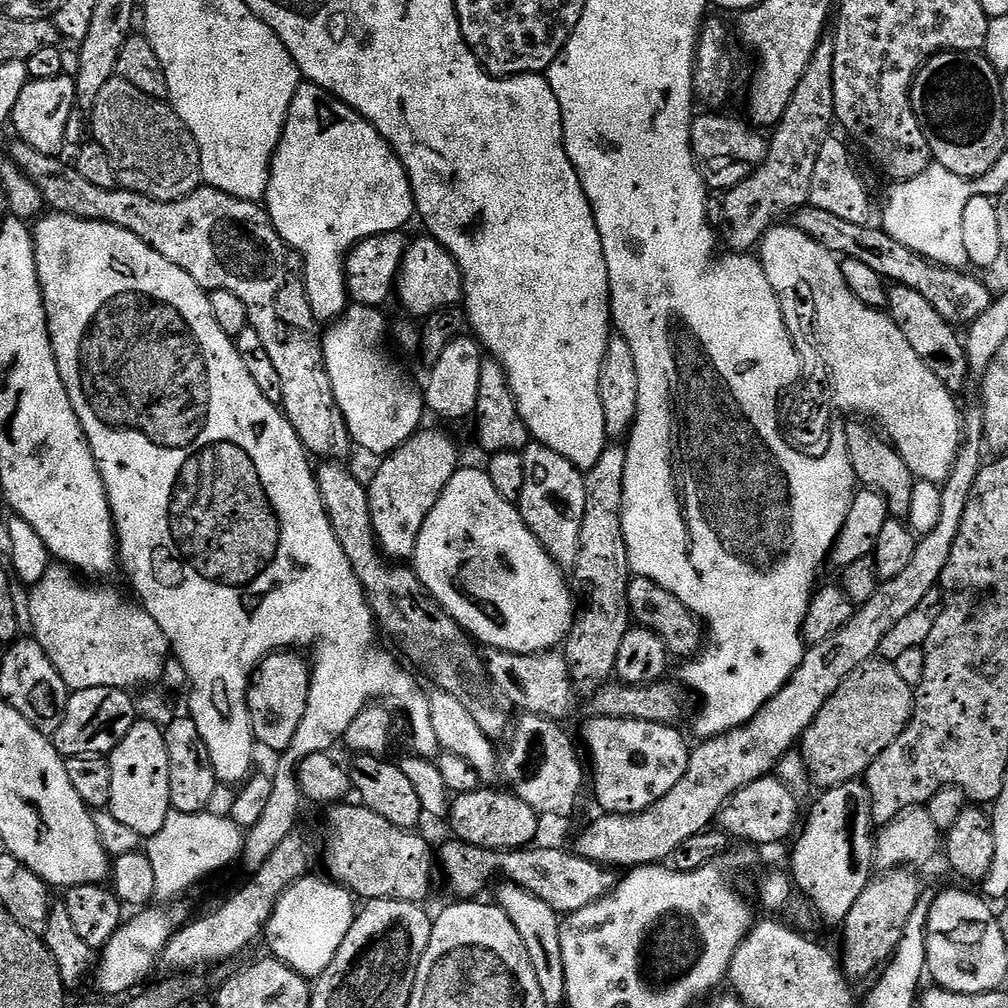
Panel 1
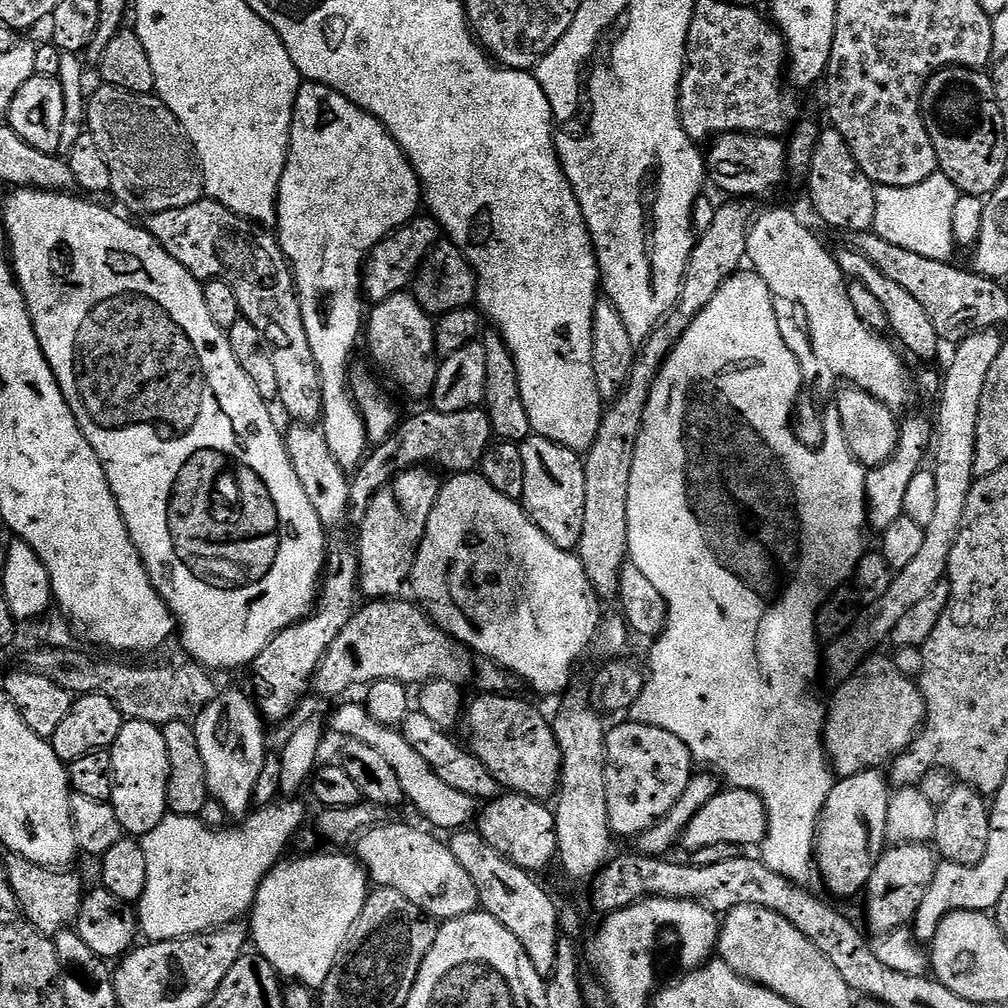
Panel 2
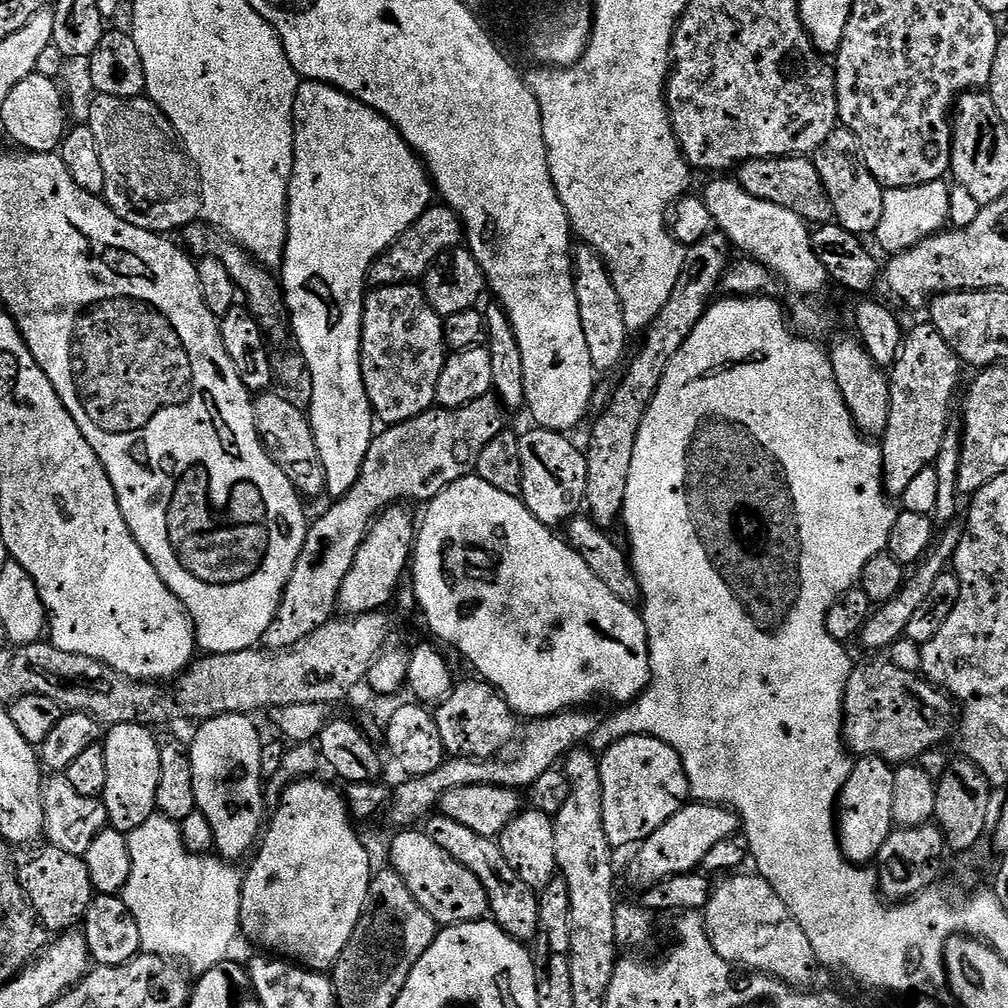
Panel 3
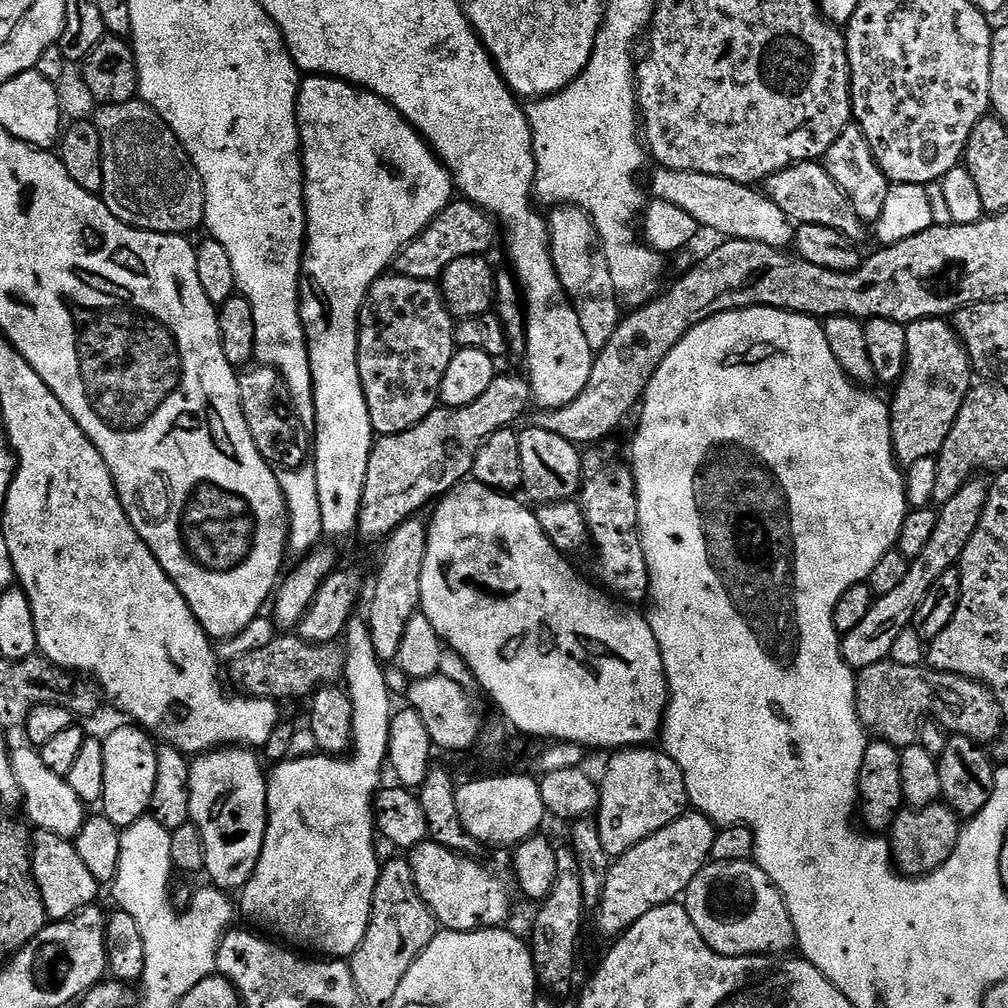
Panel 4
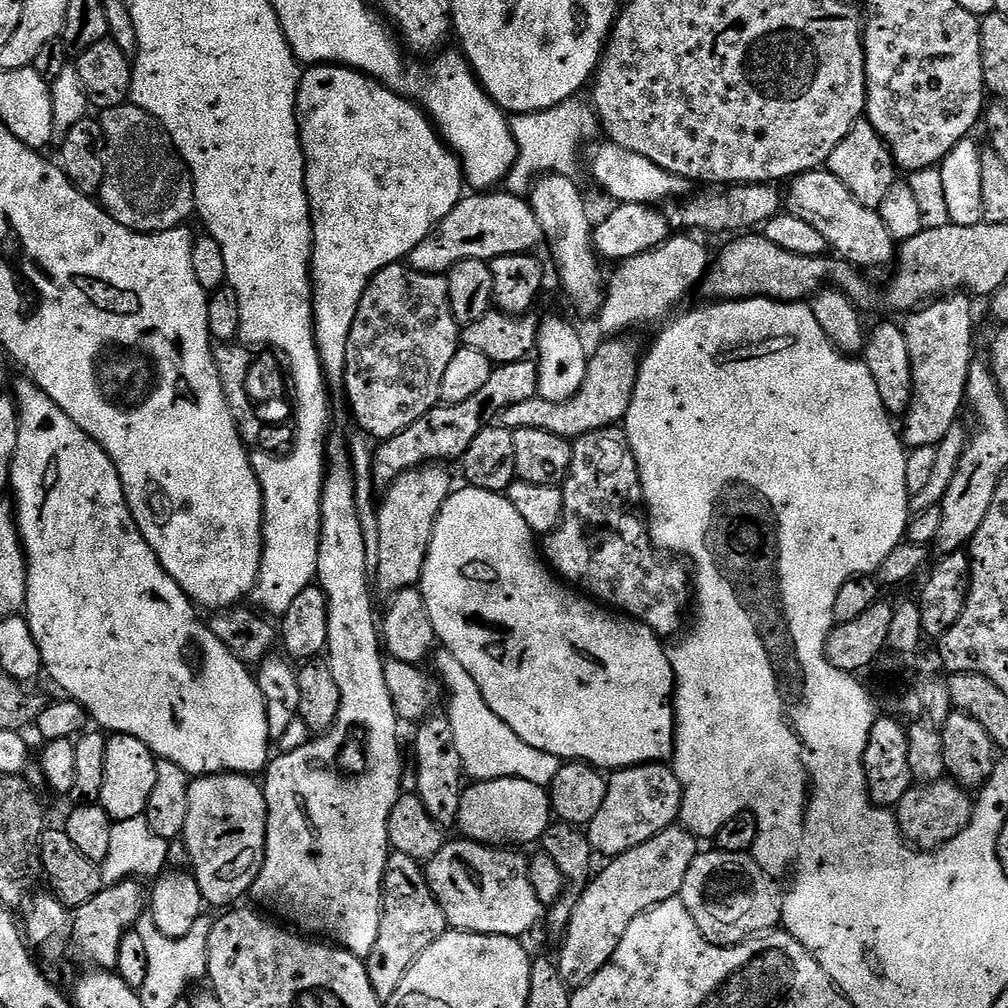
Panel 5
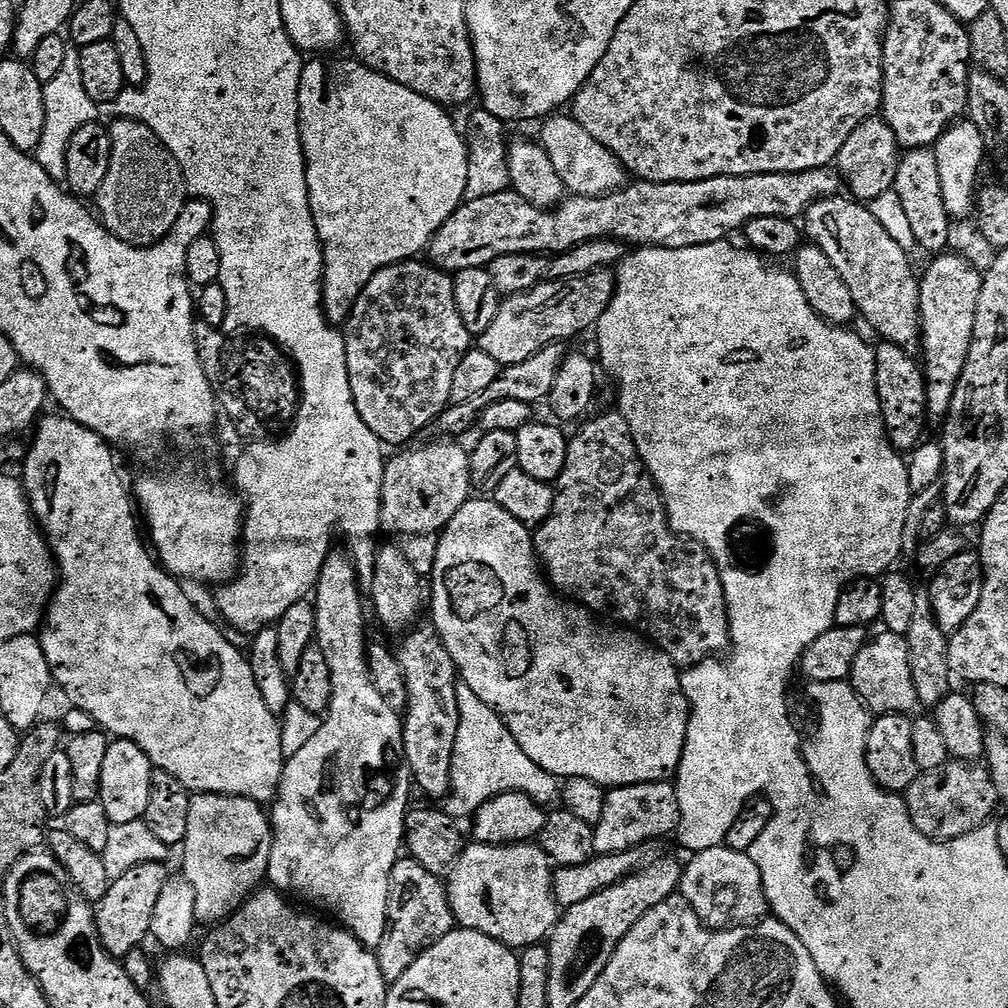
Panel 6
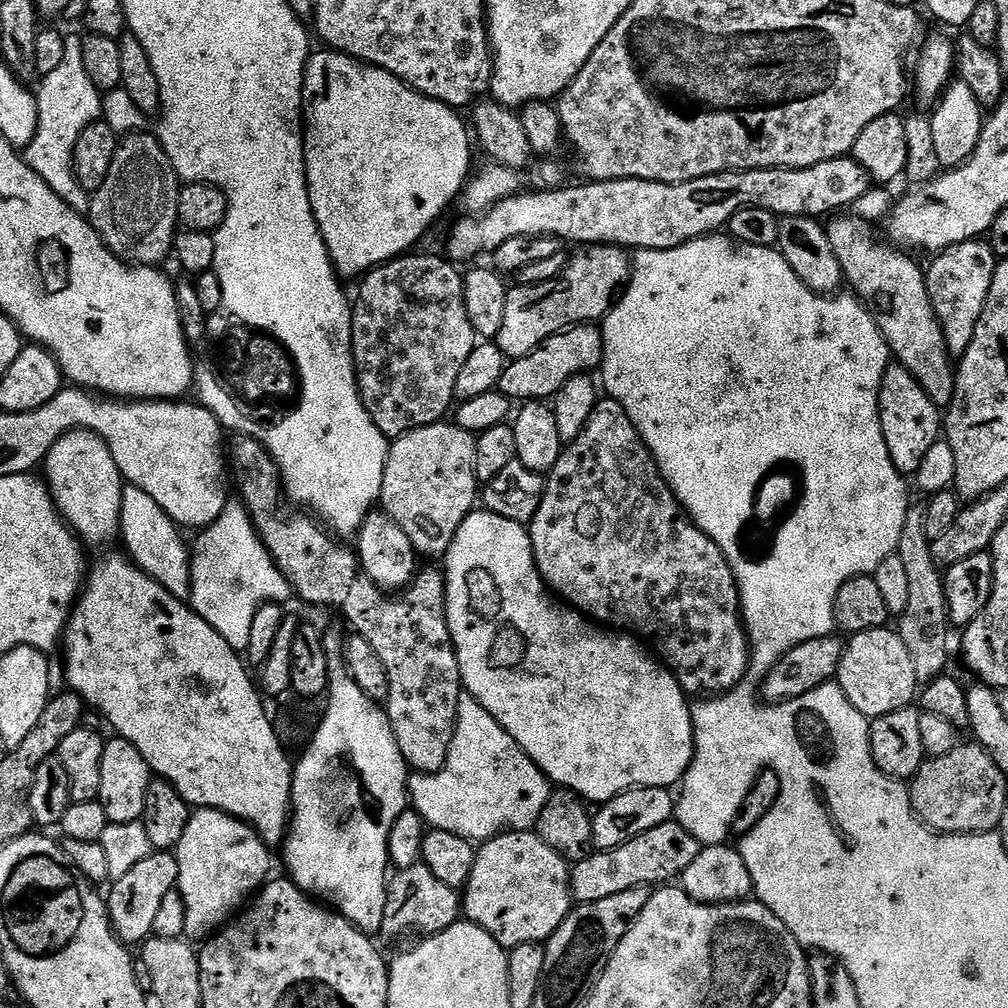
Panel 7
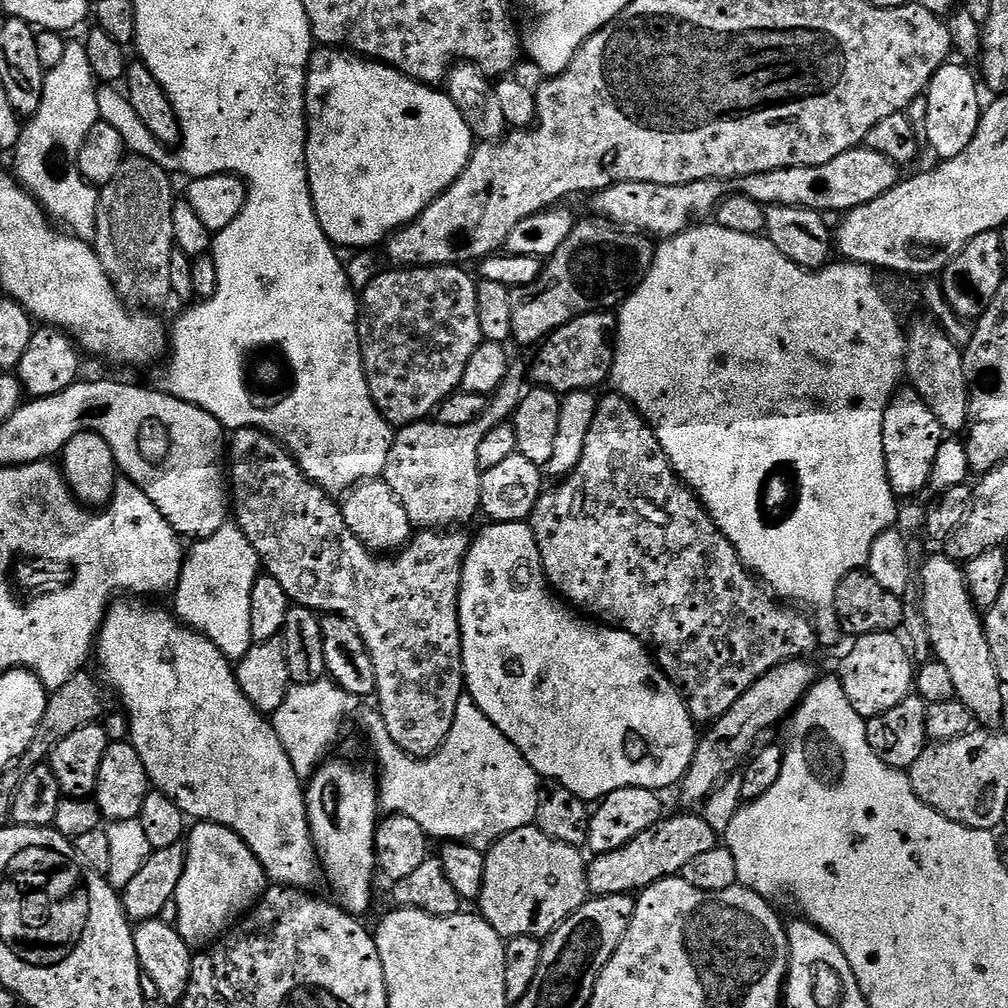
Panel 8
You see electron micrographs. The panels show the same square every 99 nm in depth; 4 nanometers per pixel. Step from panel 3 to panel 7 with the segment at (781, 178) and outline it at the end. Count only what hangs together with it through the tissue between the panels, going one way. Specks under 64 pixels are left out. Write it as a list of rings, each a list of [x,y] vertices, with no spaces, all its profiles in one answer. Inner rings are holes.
[[[852,214],[833,215],[826,224],[830,246],[834,246],[834,254],[838,254],[847,287],[853,288],[849,289],[856,299],[861,300],[871,312],[878,330],[882,330],[886,338],[895,363],[914,374],[930,402],[937,404],[941,410],[947,409],[956,389],[956,368],[953,357],[948,355],[944,331],[936,321],[934,306],[930,302],[925,269],[919,268],[908,257],[911,255],[907,251],[875,244],[868,233],[867,222],[848,215]]]

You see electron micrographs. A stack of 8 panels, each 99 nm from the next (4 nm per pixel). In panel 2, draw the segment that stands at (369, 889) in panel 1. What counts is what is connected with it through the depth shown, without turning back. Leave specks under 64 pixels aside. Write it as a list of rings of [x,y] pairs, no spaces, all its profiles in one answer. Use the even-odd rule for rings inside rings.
[[[379,824],[356,841],[355,859],[359,860],[360,867],[368,873],[368,879],[375,887],[398,890],[402,898],[414,902],[414,906],[418,906],[433,921],[453,920],[477,911],[480,899],[470,874],[462,870],[458,858],[450,854],[445,841],[428,832],[411,828],[408,824]]]

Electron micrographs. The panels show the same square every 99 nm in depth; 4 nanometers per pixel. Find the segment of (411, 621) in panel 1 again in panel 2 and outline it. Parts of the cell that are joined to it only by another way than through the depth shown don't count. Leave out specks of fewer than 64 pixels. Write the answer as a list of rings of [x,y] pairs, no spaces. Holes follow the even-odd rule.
[[[303,422],[291,426],[293,428],[285,431],[283,437],[294,474],[298,474],[298,482],[302,482],[302,490],[306,490],[306,498],[310,498],[324,529],[340,528],[350,513],[349,473],[336,461],[334,454],[330,454],[330,446],[326,446],[326,438],[319,427]]]

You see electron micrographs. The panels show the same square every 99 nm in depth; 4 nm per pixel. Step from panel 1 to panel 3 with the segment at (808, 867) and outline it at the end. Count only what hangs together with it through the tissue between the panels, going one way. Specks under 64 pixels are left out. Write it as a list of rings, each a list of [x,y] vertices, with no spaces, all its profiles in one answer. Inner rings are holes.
[[[861,756],[853,763],[850,778],[840,791],[838,835],[845,860],[868,866],[879,857],[894,827],[894,768],[881,756]]]

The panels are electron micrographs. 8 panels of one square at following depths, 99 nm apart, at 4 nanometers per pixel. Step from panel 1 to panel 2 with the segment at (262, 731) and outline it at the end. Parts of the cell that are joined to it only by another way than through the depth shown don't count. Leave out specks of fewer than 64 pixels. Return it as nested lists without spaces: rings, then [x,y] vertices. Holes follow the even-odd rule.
[[[329,551],[326,556],[326,575],[318,588],[318,595],[314,605],[315,610],[308,613],[303,620],[297,624],[291,624],[286,630],[279,632],[258,654],[258,658],[252,661],[250,672],[256,675],[256,694],[254,693],[255,703],[258,705],[259,713],[265,721],[284,720],[300,704],[300,699],[304,696],[304,691],[310,688],[316,675],[316,667],[322,662],[326,650],[342,634],[346,622],[350,622],[353,612],[358,607],[358,560],[355,555],[348,552]]]

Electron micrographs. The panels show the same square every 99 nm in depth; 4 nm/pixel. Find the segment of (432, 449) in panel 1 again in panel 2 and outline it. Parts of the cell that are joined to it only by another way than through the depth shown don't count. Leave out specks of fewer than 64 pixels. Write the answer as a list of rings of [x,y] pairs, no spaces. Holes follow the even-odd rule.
[[[428,466],[408,468],[399,472],[385,488],[380,488],[378,494],[363,509],[360,520],[360,552],[358,551],[358,588],[361,593],[368,595],[369,601],[396,598],[411,581],[412,571],[416,565],[416,556],[420,553],[420,544],[426,534],[426,526],[430,522],[430,514],[438,502],[438,494],[442,480],[435,476],[433,469]]]

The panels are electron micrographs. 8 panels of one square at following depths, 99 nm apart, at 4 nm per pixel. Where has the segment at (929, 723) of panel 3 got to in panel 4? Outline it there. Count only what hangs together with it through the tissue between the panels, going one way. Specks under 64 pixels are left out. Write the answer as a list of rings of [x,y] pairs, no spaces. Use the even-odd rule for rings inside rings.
[[[891,658],[856,672],[856,709],[860,723],[873,737],[887,740],[901,750],[917,743],[920,726],[929,714],[938,714],[940,725],[949,733],[968,736],[981,746],[993,745],[999,740],[1001,730],[1006,727],[1006,718],[1000,704],[985,684],[965,676],[955,676],[953,672],[938,672],[927,666],[898,666]]]

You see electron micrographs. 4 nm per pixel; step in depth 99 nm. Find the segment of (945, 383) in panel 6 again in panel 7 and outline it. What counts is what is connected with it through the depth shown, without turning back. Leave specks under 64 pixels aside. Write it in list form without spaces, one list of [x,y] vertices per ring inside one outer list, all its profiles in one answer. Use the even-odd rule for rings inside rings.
[[[977,238],[951,244],[946,251],[935,253],[931,260],[932,265],[927,265],[926,268],[930,302],[934,306],[936,321],[944,331],[948,355],[959,358],[970,346],[970,338],[974,338],[978,318],[982,318],[998,257],[992,253],[988,243]]]

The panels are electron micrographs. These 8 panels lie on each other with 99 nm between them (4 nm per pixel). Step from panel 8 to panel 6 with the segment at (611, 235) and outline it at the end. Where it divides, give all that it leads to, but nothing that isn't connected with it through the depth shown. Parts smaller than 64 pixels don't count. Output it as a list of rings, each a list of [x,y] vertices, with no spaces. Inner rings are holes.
[[[612,270],[584,273],[568,279],[545,279],[529,292],[501,299],[494,323],[478,338],[478,351],[490,354],[501,369],[518,366],[518,362],[526,362],[526,358],[538,354],[538,350],[546,346],[569,342],[579,332],[595,329],[615,293],[616,273]]]

